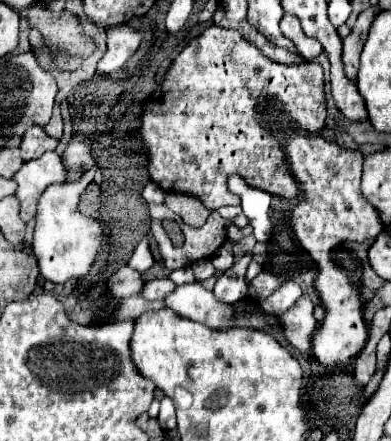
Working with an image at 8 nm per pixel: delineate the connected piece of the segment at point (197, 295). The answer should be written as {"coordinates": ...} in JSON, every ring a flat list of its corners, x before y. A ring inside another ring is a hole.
{"coordinates":[[185,283,165,295,165,307,177,315,203,323,211,329,235,327,231,321,233,307,215,299,215,295,203,289,199,283]]}

